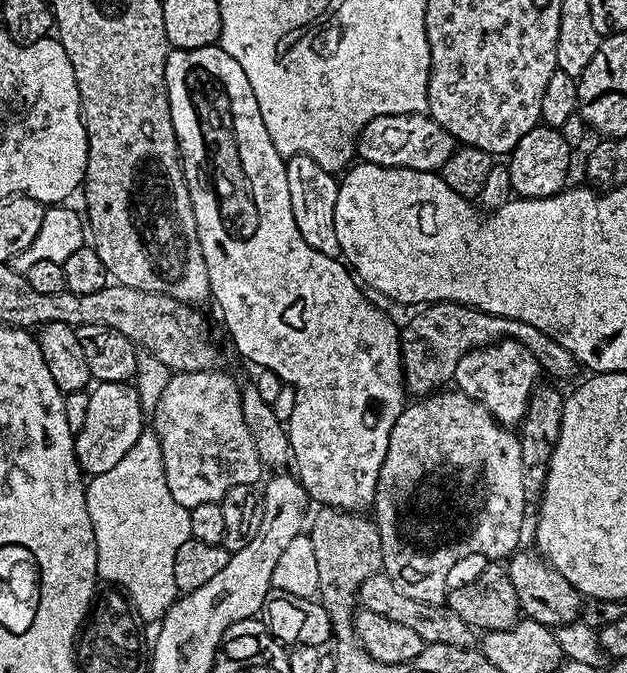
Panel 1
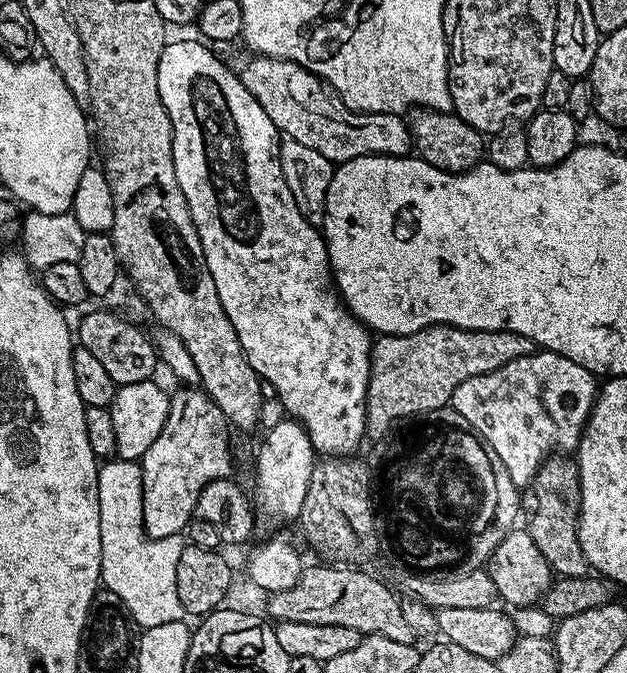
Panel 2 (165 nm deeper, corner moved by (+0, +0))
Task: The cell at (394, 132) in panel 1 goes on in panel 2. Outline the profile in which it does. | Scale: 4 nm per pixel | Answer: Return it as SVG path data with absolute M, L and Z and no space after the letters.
M255 54L247 58L249 60L238 68L240 81L250 94L254 94L258 106L266 110L277 133L294 142L302 142L302 146L311 146L333 165L363 156L406 156L413 151L409 125L403 124L397 113L356 112L348 108L340 93L319 76L294 62Z

